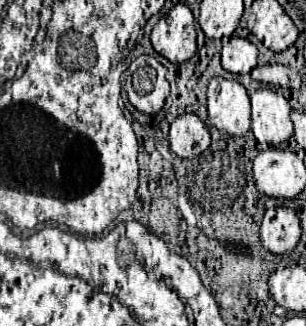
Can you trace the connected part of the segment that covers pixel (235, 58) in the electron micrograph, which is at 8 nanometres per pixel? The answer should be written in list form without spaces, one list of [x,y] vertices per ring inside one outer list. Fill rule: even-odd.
[[[231,38],[221,50],[221,64],[231,74],[249,74],[257,66],[257,48],[245,38]]]

